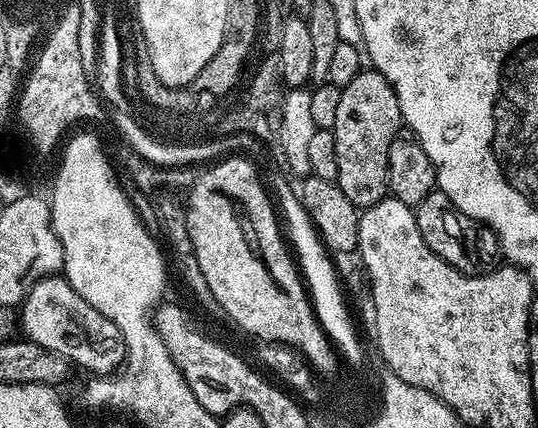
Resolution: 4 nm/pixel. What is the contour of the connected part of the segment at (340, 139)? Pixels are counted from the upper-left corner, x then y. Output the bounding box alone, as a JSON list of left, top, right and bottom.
[334,67,404,211]

